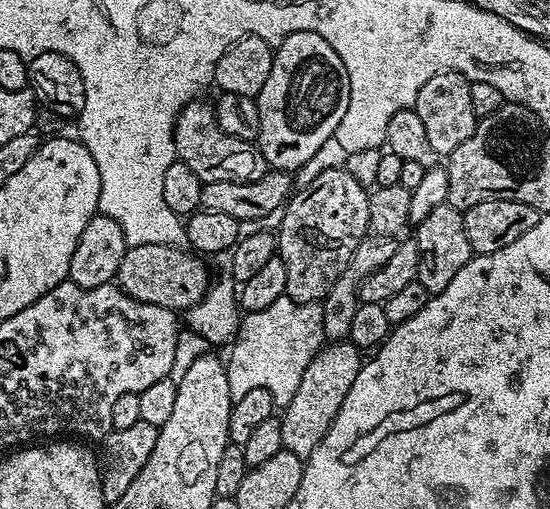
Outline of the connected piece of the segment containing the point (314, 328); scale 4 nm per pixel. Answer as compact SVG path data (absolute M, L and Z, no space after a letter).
M287 296L278 297L269 307L261 307L261 311L246 314L240 320L239 331L229 346L231 354L225 357L227 378L229 379L229 395L232 401L241 399L241 395L249 391L269 391L273 395L273 403L277 407L288 405L301 384L301 375L305 375L305 367L323 348L323 307L319 303L297 303Z

